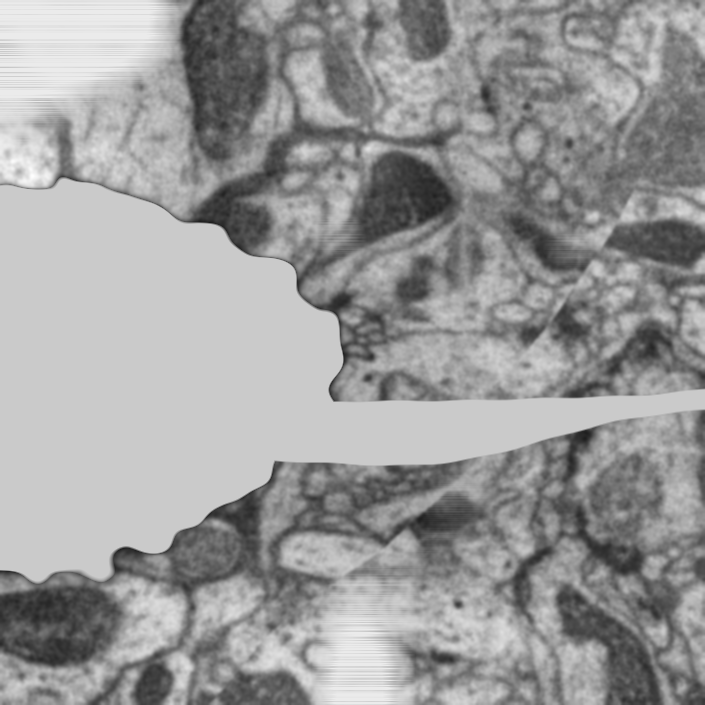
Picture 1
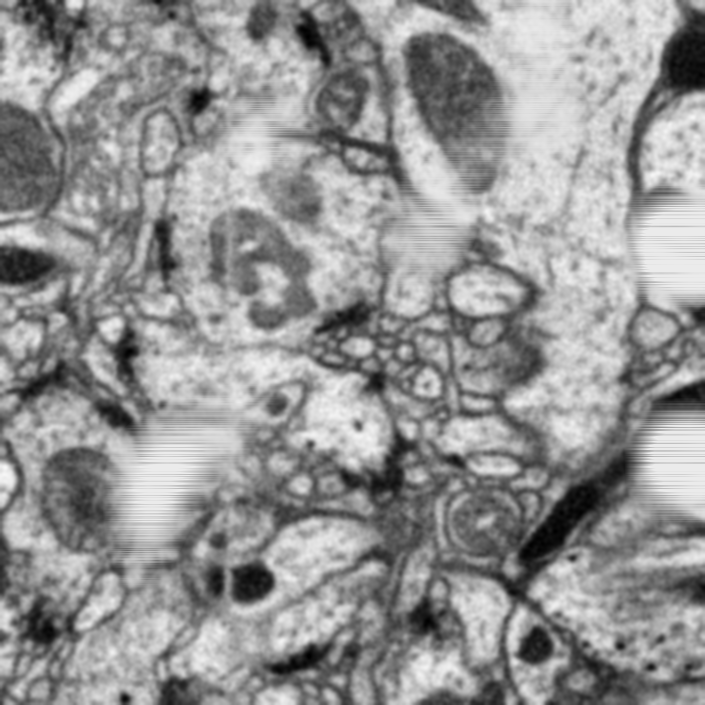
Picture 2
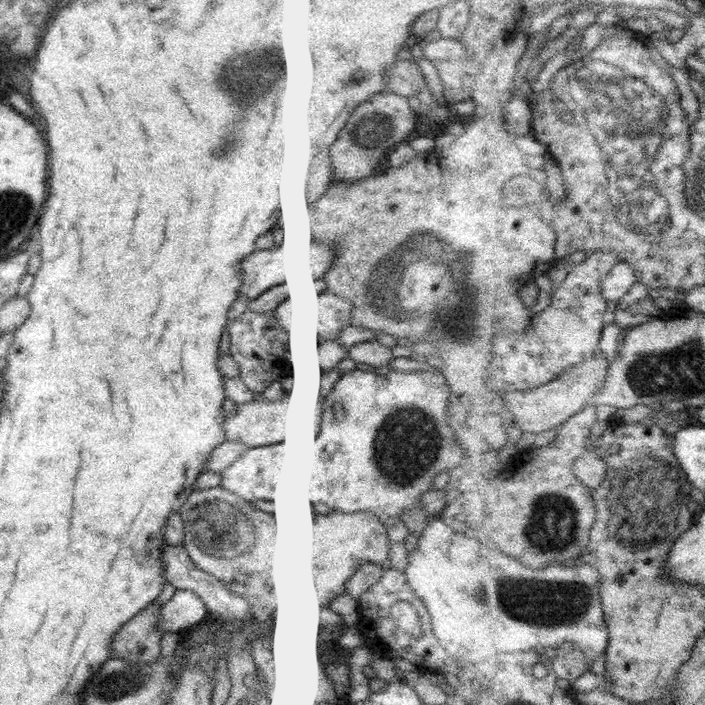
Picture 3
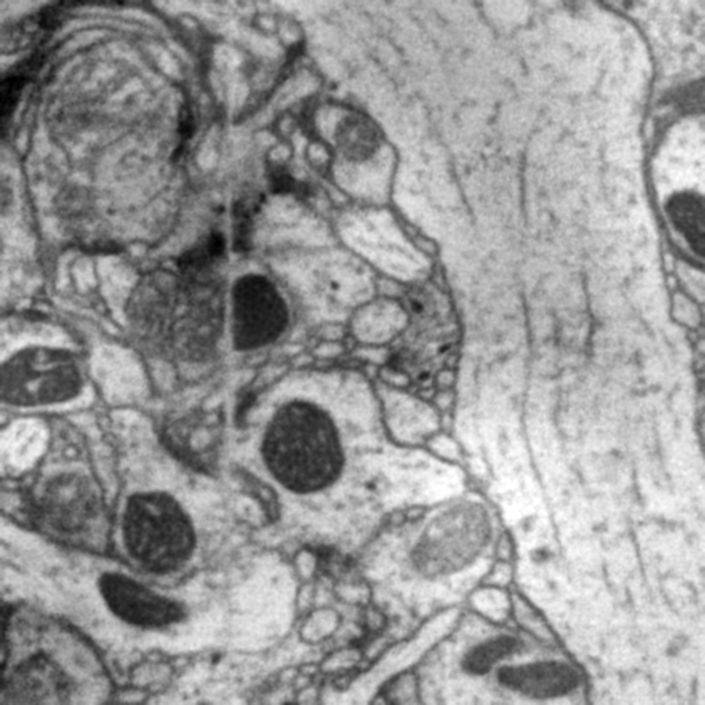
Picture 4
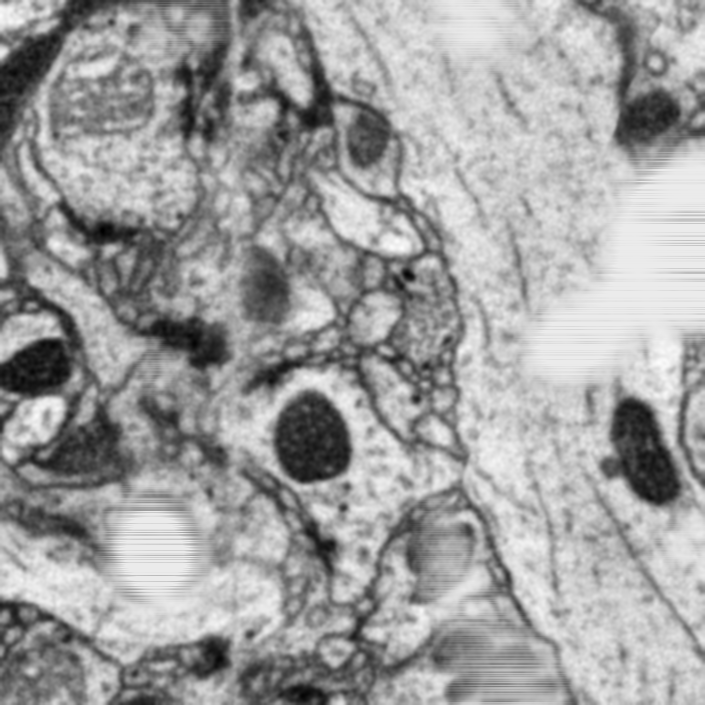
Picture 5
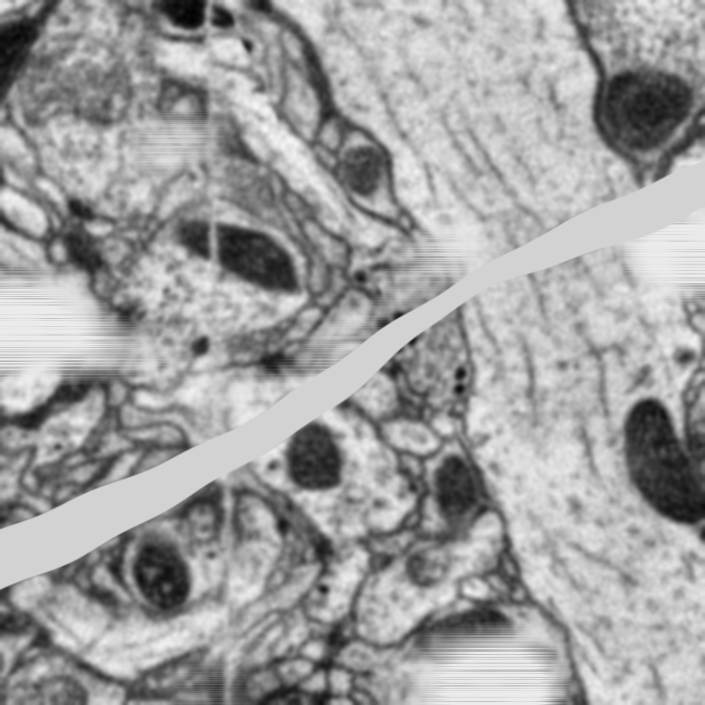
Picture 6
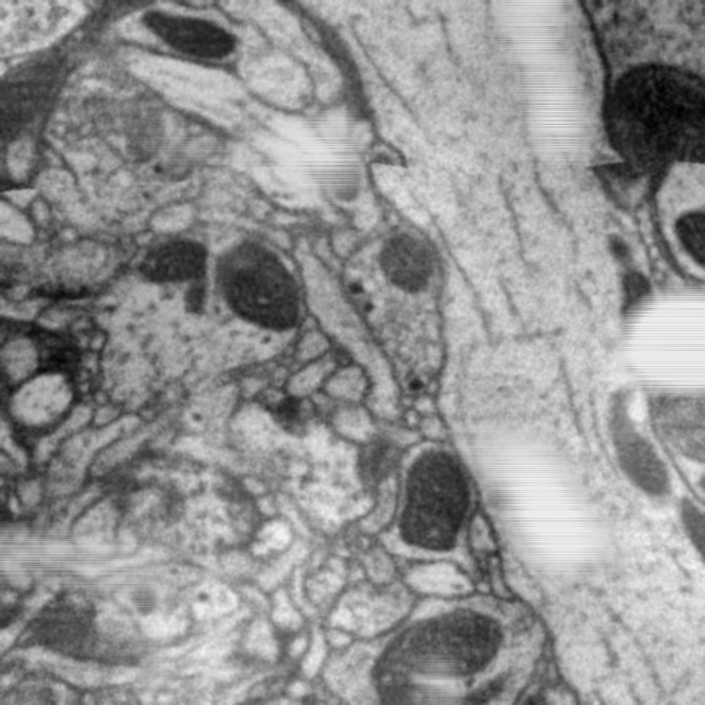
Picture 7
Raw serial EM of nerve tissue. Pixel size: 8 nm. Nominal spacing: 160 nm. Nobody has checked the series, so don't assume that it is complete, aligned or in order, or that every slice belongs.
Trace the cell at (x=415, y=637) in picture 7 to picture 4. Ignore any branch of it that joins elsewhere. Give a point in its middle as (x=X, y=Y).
(x=484, y=669)

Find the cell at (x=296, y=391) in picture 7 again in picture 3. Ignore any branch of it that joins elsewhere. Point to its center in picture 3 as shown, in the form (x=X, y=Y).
(x=326, y=314)

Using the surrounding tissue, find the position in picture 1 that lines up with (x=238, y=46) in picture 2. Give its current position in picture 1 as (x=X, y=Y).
(x=455, y=50)

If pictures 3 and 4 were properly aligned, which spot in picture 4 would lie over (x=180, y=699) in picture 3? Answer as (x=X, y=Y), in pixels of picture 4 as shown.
(x=508, y=699)

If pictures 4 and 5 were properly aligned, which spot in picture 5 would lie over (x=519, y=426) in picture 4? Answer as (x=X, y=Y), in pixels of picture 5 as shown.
(x=514, y=438)

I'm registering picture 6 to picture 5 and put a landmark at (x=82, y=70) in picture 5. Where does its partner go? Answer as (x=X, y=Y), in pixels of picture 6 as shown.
(x=60, y=51)

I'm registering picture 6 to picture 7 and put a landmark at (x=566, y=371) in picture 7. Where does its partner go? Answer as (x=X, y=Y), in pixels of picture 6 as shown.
(x=597, y=393)

